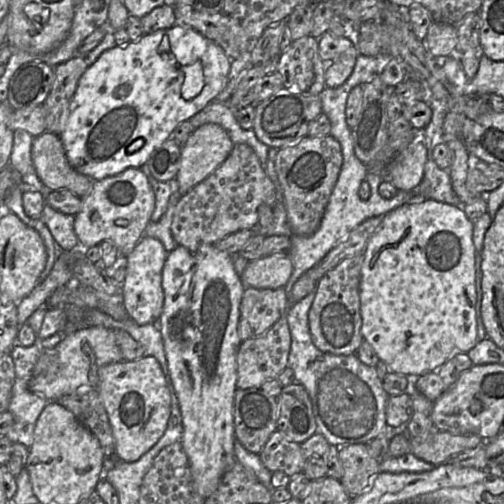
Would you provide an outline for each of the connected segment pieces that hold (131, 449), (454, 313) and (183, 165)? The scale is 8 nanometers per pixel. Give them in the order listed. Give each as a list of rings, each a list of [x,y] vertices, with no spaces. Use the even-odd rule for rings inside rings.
[[[144,356],[138,360],[120,361],[99,368],[97,390],[106,410],[115,439],[115,455],[120,461],[134,462],[148,452],[164,434],[171,413],[171,396],[158,360]]]
[[[435,200],[411,202],[385,214],[381,223],[370,237],[364,251],[360,275],[360,314],[361,335],[368,342],[379,360],[400,375],[421,376],[442,366],[451,356],[467,353],[477,343],[476,288],[475,288],[475,249],[472,240],[473,223],[467,219],[462,207],[452,206]]]
[[[204,124],[182,144],[181,161],[174,180],[178,195],[188,191],[210,176],[231,153],[234,144],[218,124]]]

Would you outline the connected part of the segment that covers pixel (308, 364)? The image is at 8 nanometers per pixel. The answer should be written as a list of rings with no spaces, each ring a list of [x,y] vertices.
[[[316,287],[300,301],[288,307],[287,324],[291,337],[288,367],[295,375],[295,380],[304,386],[312,402],[317,430],[333,446],[367,443],[390,429],[386,422],[386,407],[390,395],[383,389],[376,366],[362,363],[356,353],[351,355],[334,355],[320,351],[312,342],[308,326],[308,312],[315,298]]]

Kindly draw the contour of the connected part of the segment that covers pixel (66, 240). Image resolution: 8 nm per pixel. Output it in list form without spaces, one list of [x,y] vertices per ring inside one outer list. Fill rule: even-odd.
[[[45,203],[41,219],[47,225],[61,250],[75,251],[79,249],[79,240],[74,231],[74,215],[64,214]]]

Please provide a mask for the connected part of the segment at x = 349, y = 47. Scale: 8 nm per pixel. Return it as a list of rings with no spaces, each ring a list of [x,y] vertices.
[[[327,31],[318,42],[325,85],[337,88],[351,76],[359,55],[354,37],[351,32],[350,36],[337,37]]]

